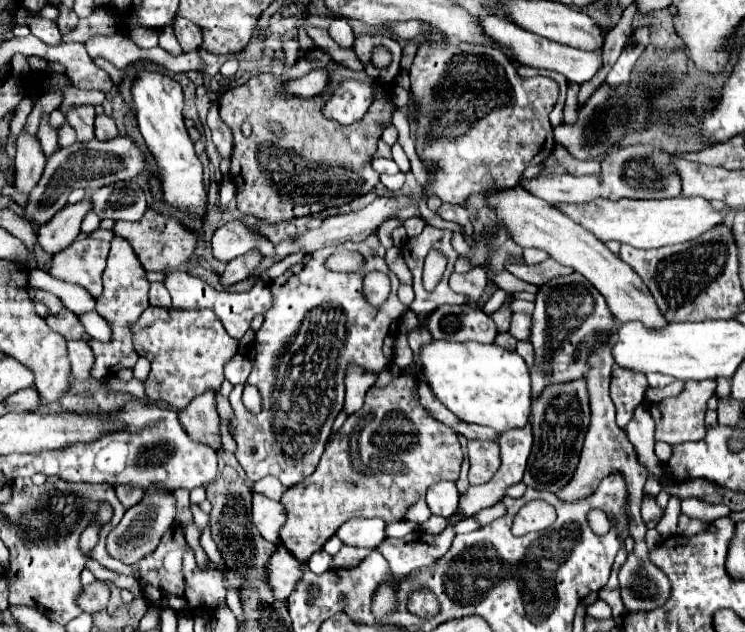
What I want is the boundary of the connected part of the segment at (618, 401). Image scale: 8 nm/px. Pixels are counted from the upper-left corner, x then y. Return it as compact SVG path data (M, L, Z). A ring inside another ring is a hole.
M614 367L610 395L616 405L616 421L620 427L626 427L632 411L642 403L646 389L648 383L644 373L628 373L628 369Z

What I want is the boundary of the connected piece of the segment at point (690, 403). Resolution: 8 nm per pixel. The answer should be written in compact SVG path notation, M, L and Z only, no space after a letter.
M694 381L685 383L684 390L678 397L670 397L661 401L661 407L653 407L652 417L656 421L656 441L666 441L670 445L686 443L686 441L700 441L704 439L704 413L706 403L714 395L716 381Z

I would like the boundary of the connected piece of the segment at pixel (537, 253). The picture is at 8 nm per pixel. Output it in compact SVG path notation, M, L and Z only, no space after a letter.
M524 249L524 263L526 265L536 265L536 263L542 263L548 259L548 253L544 253L542 249Z

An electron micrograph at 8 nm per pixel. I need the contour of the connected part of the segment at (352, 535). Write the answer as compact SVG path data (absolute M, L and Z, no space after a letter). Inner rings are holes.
M350 519L338 529L338 537L346 545L374 549L382 543L384 521L382 519Z

